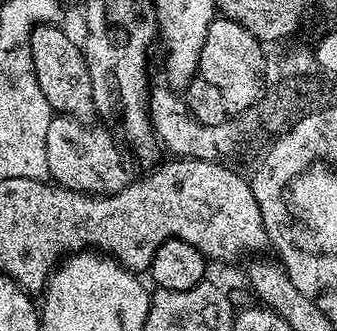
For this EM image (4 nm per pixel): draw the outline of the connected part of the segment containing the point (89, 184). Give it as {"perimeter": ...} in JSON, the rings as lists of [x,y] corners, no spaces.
{"perimeter":[[[70,116],[52,117],[49,132],[45,136],[48,175],[58,185],[81,194],[115,194],[129,181],[123,154],[114,136],[105,127],[87,125],[91,124],[84,124]]]}

